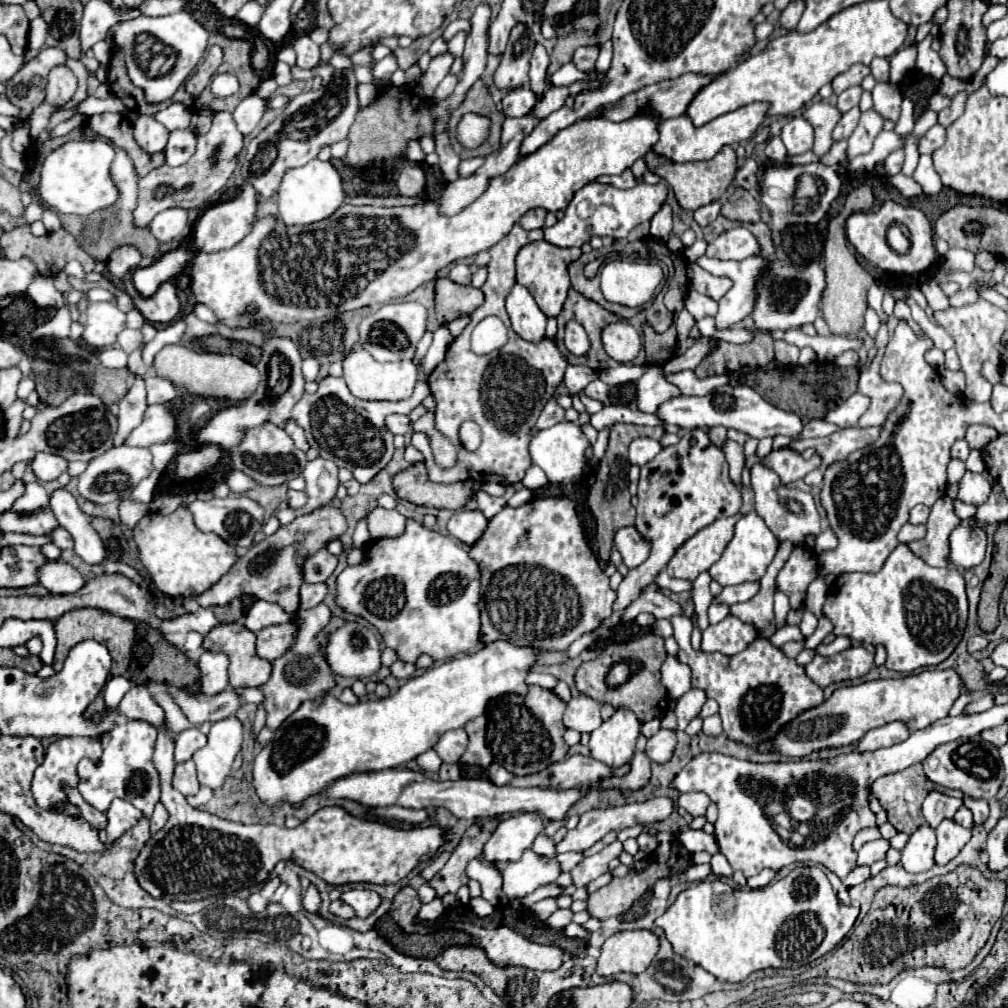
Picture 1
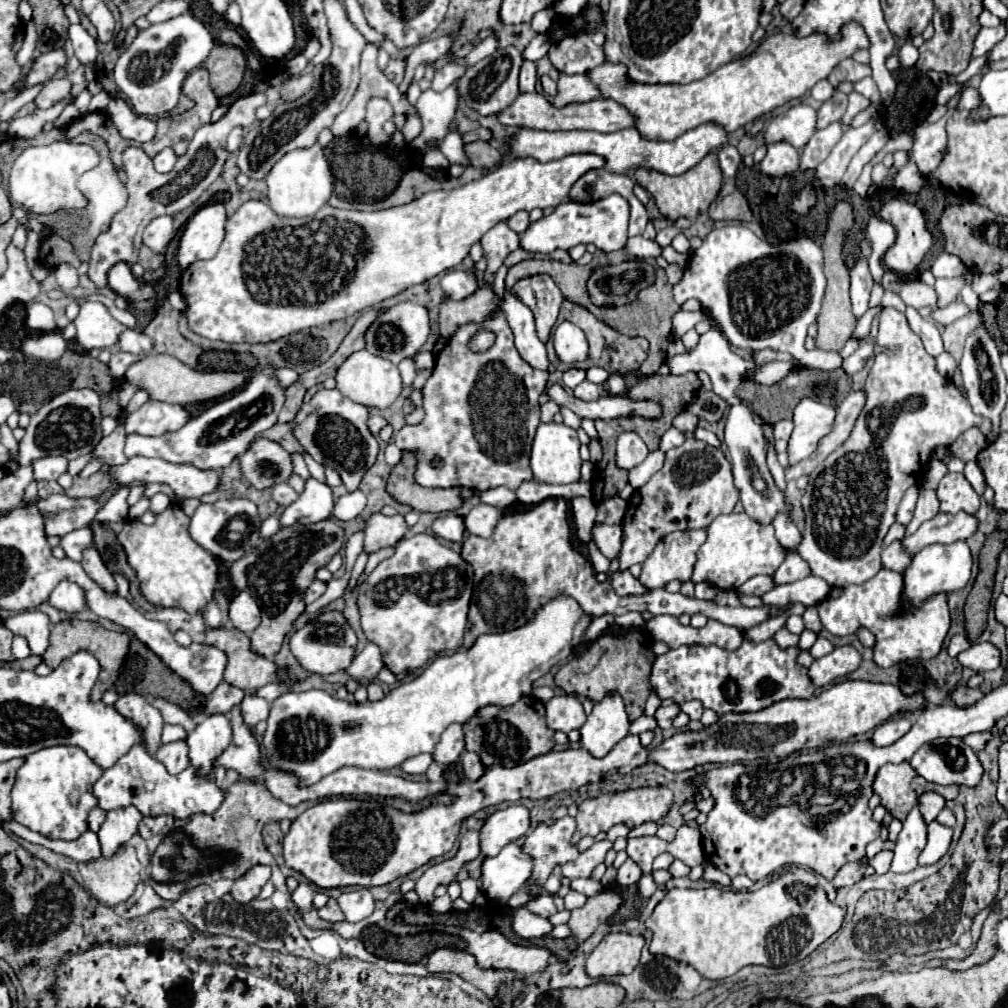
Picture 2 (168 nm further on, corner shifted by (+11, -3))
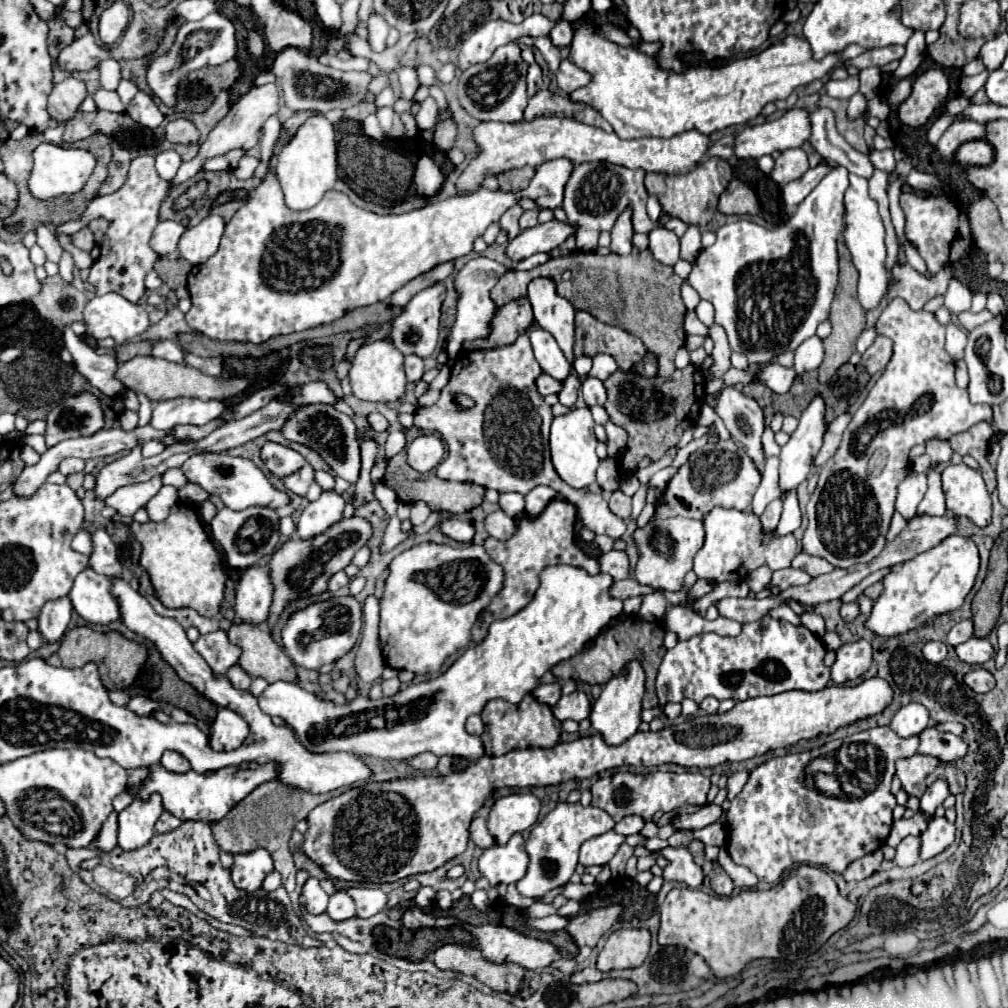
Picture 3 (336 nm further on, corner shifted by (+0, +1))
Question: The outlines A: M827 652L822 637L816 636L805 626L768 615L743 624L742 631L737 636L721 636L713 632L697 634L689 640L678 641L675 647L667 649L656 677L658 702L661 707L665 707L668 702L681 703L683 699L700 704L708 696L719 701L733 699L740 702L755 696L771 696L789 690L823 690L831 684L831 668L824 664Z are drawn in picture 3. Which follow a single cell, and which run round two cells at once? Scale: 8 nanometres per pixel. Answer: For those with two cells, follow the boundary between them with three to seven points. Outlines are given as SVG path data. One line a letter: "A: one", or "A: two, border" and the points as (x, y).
A: one

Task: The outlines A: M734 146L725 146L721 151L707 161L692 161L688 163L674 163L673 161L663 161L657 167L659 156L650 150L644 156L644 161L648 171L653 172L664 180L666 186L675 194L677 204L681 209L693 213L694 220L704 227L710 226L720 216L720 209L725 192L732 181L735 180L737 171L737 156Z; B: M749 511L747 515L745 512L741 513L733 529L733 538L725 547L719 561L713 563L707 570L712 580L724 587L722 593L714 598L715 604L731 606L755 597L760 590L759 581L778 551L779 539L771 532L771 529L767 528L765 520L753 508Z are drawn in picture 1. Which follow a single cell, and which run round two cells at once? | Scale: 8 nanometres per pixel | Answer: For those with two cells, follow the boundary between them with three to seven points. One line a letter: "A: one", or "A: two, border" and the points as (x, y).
A: two, border (721, 201), (719, 199), (713, 200), (700, 206), (693, 213)
B: two, border (758, 581), (739, 582), (727, 585), (724, 588)

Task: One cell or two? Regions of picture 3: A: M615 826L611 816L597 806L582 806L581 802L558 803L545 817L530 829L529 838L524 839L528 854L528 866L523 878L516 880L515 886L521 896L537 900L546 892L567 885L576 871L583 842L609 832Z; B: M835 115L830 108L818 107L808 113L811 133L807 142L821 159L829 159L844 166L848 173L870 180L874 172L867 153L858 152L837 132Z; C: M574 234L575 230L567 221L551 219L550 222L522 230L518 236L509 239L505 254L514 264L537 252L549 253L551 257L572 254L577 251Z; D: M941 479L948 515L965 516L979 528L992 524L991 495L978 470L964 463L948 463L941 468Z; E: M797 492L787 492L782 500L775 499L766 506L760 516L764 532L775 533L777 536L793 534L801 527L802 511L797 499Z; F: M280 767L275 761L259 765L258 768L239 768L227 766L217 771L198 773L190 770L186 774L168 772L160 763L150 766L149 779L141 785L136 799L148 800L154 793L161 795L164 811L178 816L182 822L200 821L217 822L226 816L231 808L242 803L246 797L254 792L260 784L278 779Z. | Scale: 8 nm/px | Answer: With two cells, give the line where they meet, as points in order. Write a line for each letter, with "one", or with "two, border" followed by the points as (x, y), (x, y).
A: one
B: one
C: two, border (573, 235), (570, 234), (561, 244), (547, 252)
D: one
E: two, border (781, 500), (779, 518), (774, 532)
F: one

